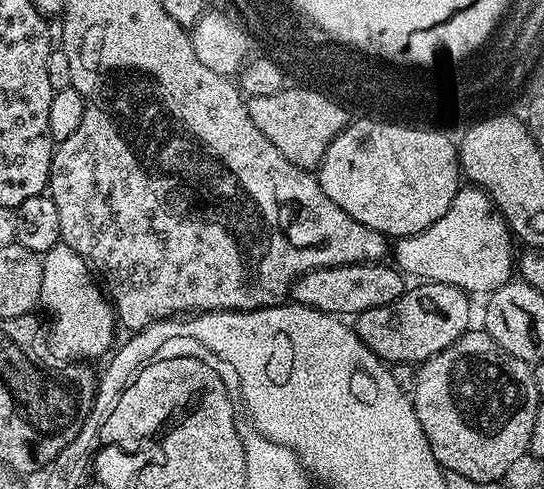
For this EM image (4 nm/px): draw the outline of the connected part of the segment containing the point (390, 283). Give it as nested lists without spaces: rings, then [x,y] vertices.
[[[390,262],[376,264],[341,264],[331,268],[317,268],[305,272],[294,280],[289,299],[295,304],[303,304],[339,318],[356,318],[364,310],[376,310],[396,302],[408,287],[408,280]]]

